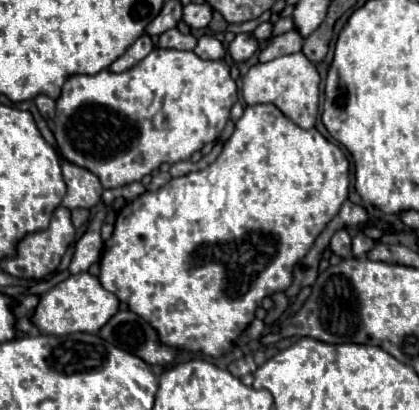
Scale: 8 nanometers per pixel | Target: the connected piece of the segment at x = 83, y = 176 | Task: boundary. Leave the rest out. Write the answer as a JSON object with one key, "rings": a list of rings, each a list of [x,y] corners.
{"rings":[[[61,159],[61,169],[63,169],[65,183],[67,183],[63,207],[67,207],[67,209],[77,209],[77,207],[91,209],[101,201],[103,187],[93,173],[89,173],[87,169],[73,165],[65,159]]]}

